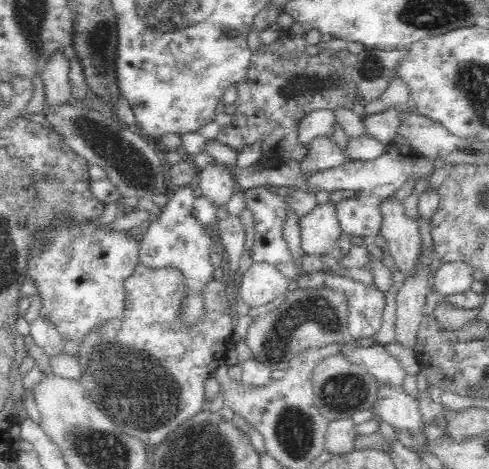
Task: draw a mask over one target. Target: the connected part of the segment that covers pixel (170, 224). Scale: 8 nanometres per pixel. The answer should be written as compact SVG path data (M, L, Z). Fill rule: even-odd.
M174 188L170 197L166 206L150 219L150 225L139 242L139 260L152 268L174 266L184 272L188 295L182 305L182 320L189 324L201 319L199 291L205 281L213 275L214 267L210 261L210 252L217 243L206 234L203 225L194 217L193 203L197 195L194 195L192 188Z

